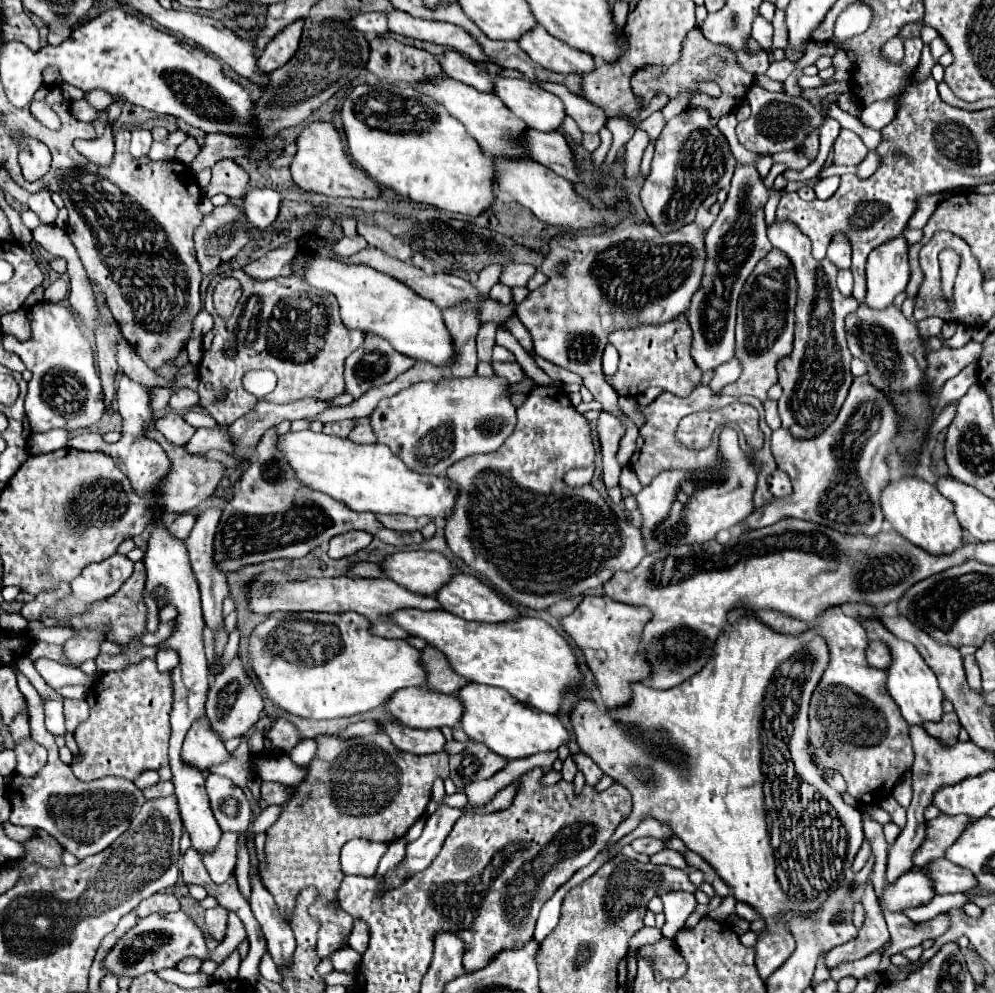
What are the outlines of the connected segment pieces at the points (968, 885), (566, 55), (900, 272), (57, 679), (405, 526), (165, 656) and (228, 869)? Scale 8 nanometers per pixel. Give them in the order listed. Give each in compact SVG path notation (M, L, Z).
M936 858L936 860L930 860L926 866L920 866L920 868L914 866L910 870L924 872L930 878L936 894L970 892L972 888L976 888L976 880L972 878L972 874L968 874L968 870L948 862L946 858Z
M534 26L532 30L524 32L518 40L518 46L534 62L552 72L588 74L594 70L594 58L590 54L550 36L542 26Z
M904 232L884 244L880 244L866 262L868 294L866 304L872 308L886 308L892 304L896 294L906 290L910 280L908 264L908 242Z
M38 658L34 662L34 668L38 670L38 674L52 686L52 688L62 688L62 686L86 686L90 688L96 680L96 676L86 676L80 668L70 668L64 664L58 664L54 660L48 658Z
M378 516L378 520L390 528L390 530L422 530L428 522L432 522L432 518L428 516L420 516L420 518L414 518L414 516Z
M158 650L156 664L158 664L158 670L160 670L160 672L172 670L178 662L180 662L180 660L178 660L178 654L176 654L174 650Z
M224 832L218 846L212 852L202 854L202 862L216 884L226 882L236 866L236 840L236 832Z

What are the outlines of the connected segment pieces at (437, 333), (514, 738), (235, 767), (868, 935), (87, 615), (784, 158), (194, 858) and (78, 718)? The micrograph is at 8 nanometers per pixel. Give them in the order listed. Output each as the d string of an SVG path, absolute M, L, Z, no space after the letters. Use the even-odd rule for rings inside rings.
M316 256L304 262L302 270L292 270L302 276L314 288L326 290L336 296L340 306L340 318L348 330L362 330L364 334L376 334L392 344L394 350L416 360L428 360L432 364L452 362L454 348L452 338L444 326L442 310L430 300L412 292L404 282L378 272L362 264L346 264L338 258Z
M468 682L456 692L456 698L464 706L460 728L472 740L486 744L492 752L504 756L506 760L516 760L538 752L556 750L560 744L568 742L568 730L554 714L534 710L532 706L524 706L522 702L516 702L516 698L512 698L500 688Z
M246 734L245 738L242 738L241 746L234 751L230 762L226 762L222 766L210 766L210 772L228 776L232 782L236 782L248 794L248 798L250 798L250 790L246 784L246 776L248 776L248 760L250 758L249 739L250 734Z
M868 880L864 884L864 891L860 896L860 904L864 906L864 922L860 926L860 932L854 940L832 948L826 954L826 966L834 968L840 962L848 962L848 960L860 960L864 956L868 956L870 952L878 950L888 938L888 926L884 916L880 914L880 907L877 896L872 886L872 880Z
M143 561L135 562L132 576L122 584L122 588L118 592L114 592L112 596L100 600L100 602L92 602L90 608L80 614L80 616L72 616L72 628L94 628L94 626L106 626L108 634L106 640L120 644L122 648L126 648L134 638L140 638L142 634L146 634L146 618L148 618L148 608L144 604L144 589L146 581L146 570Z
M786 150L786 152L772 154L772 160L774 160L774 164L782 162L788 168L806 168L806 164L808 164L808 158L802 152L796 152L796 150Z
M186 852L184 854L184 864L182 864L182 880L184 884L200 884L204 888L212 886L214 882L208 878L206 870L200 870L200 856L196 852Z
M66 700L64 702L64 716L66 716L66 730L74 734L78 724L88 720L88 702L86 700Z

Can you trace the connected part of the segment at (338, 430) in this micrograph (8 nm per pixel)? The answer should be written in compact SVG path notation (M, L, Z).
M356 420L328 422L328 424L324 424L324 434L332 434L332 436L340 436L340 438L348 438L348 434L352 432L354 426L356 426Z

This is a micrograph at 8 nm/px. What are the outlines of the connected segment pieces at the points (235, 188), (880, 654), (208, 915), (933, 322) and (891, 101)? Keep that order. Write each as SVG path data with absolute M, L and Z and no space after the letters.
M220 160L212 166L212 180L208 190L204 190L204 196L210 198L214 194L226 194L230 198L242 200L250 190L250 178L242 166L238 166L234 160Z
M872 640L866 648L866 660L872 668L888 668L888 662L890 662L890 656L888 656L888 648L884 646L884 642L878 642L878 640Z
M208 908L204 912L204 918L210 936L216 938L218 942L224 940L224 908Z
M928 317L917 323L919 332L923 338L939 336L944 325L944 321L940 318Z
M897 97L872 102L872 104L864 106L860 118L862 118L862 122L864 122L866 126L870 126L870 128L874 128L874 130L881 130L896 116L899 107L897 102Z

